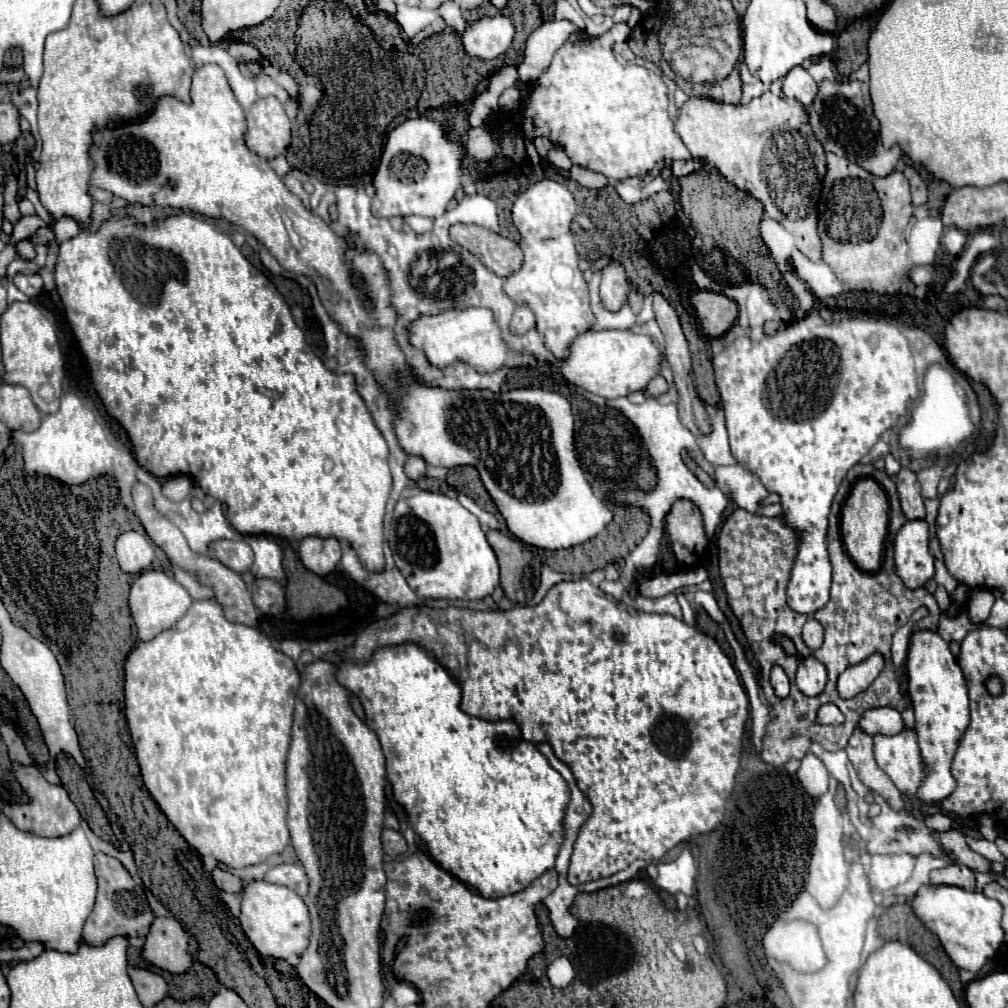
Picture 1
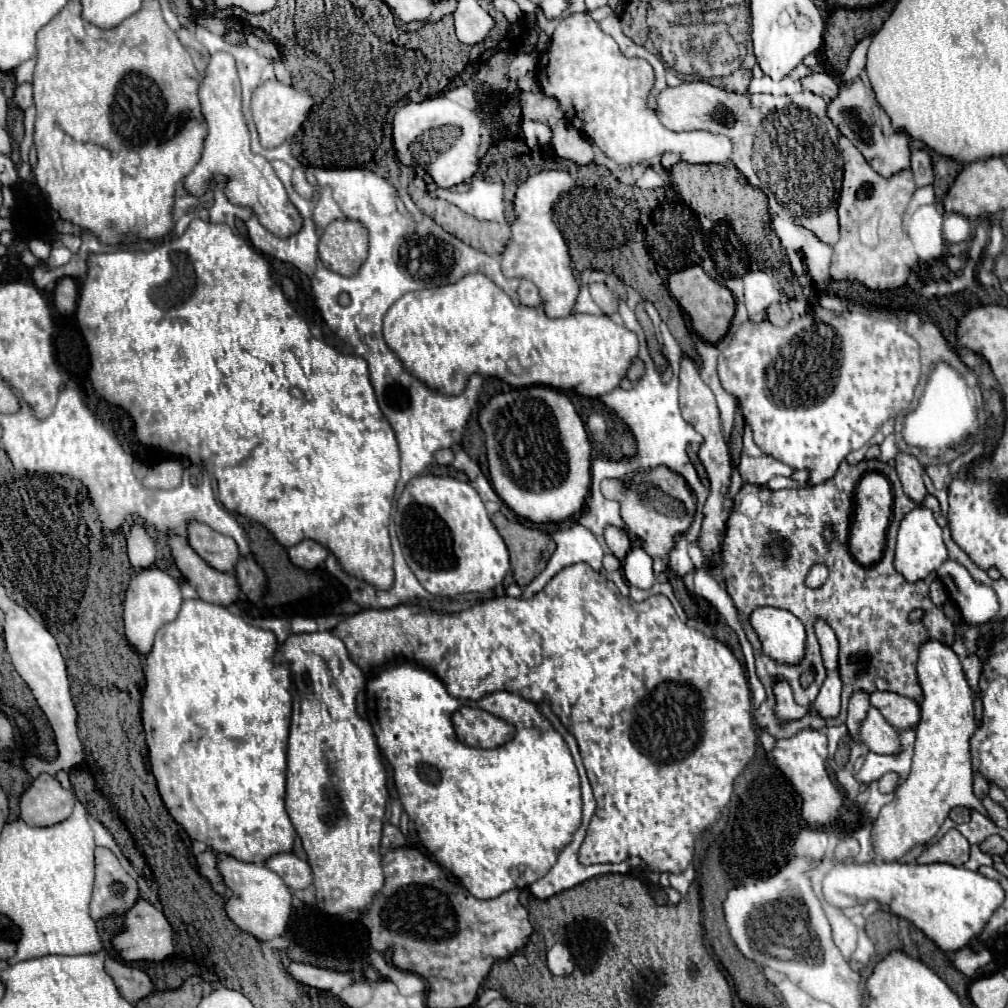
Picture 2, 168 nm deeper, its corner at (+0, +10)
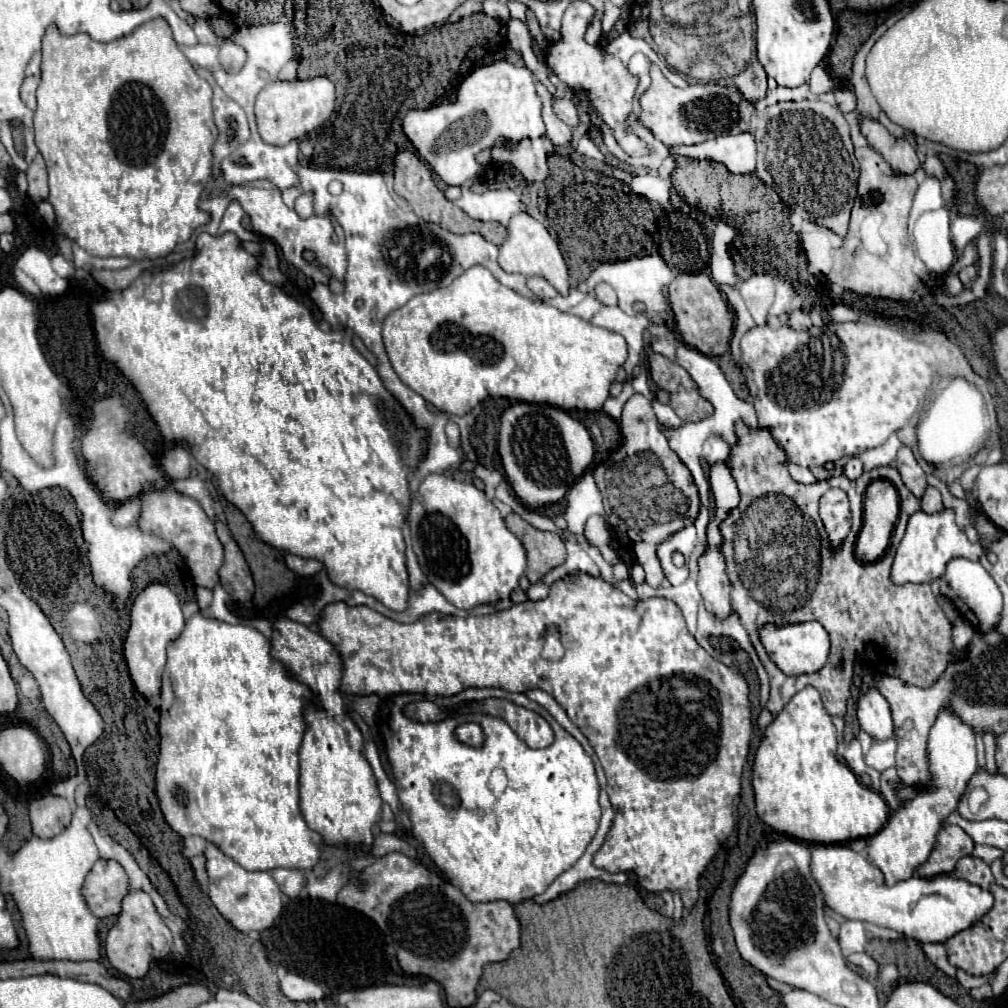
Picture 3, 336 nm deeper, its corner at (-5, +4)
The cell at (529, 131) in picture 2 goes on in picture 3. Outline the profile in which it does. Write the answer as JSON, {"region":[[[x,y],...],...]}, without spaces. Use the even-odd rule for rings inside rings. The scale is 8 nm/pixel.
{"region":[[[501,53],[495,55],[495,61],[491,65],[479,67],[463,79],[457,91],[457,101],[453,105],[444,105],[446,100],[443,99],[443,102],[429,109],[411,109],[403,119],[403,131],[417,149],[419,157],[427,161],[447,185],[463,185],[469,179],[479,179],[483,167],[477,163],[477,153],[493,147],[497,137],[513,137],[513,143],[519,143],[525,137],[539,139],[545,135],[545,125],[541,119],[541,99],[535,93],[533,73],[527,67],[515,67],[503,61]]]}

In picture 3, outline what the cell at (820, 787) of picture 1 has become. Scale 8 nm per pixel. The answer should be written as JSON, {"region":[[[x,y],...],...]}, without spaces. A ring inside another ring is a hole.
{"region":[[[805,687],[767,727],[755,755],[753,789],[757,815],[773,829],[807,843],[847,843],[875,835],[889,817],[885,799],[863,787],[853,771],[837,761],[837,733],[819,691]]]}

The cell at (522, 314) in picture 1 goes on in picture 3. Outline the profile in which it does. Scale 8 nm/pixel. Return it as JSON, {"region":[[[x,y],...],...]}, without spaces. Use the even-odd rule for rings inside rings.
{"region":[[[529,277],[529,279],[527,279],[527,287],[529,287],[541,301],[551,299],[551,297],[557,295],[557,291],[555,291],[543,277]]]}

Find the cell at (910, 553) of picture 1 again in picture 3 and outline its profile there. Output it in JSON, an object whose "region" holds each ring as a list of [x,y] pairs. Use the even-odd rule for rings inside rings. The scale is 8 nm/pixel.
{"region":[[[943,509],[941,513],[933,513],[933,515],[917,511],[909,519],[905,537],[901,539],[901,543],[897,547],[897,555],[895,555],[893,569],[891,569],[891,581],[897,585],[931,583],[945,573],[947,561],[951,561],[955,557],[977,561],[981,557],[981,553],[985,553],[985,549],[979,543],[975,543],[975,545],[969,543],[965,533],[955,525],[955,513],[951,509]]]}

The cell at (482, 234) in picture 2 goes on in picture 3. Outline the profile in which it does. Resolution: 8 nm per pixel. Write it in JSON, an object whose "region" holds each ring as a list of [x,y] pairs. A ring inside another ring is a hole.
{"region":[[[401,151],[395,157],[395,191],[397,195],[401,195],[403,199],[407,199],[407,203],[411,205],[413,213],[417,217],[421,217],[425,223],[435,223],[455,235],[463,235],[463,233],[479,233],[483,235],[487,241],[491,241],[493,245],[503,245],[503,241],[507,239],[507,229],[499,223],[483,223],[483,221],[475,221],[471,219],[467,213],[463,213],[459,207],[455,207],[451,201],[447,201],[443,197],[443,193],[437,189],[437,185],[433,183],[431,171],[409,151]]]}

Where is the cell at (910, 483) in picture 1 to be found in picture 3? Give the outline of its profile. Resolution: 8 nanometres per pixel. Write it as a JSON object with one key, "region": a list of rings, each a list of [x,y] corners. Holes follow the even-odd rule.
{"region":[[[901,447],[899,449],[899,455],[897,455],[897,471],[901,473],[903,483],[907,485],[907,489],[915,497],[921,497],[925,493],[925,489],[927,489],[925,473],[919,467],[919,463],[915,461],[915,457],[913,457],[913,453],[911,453],[909,447]]]}

